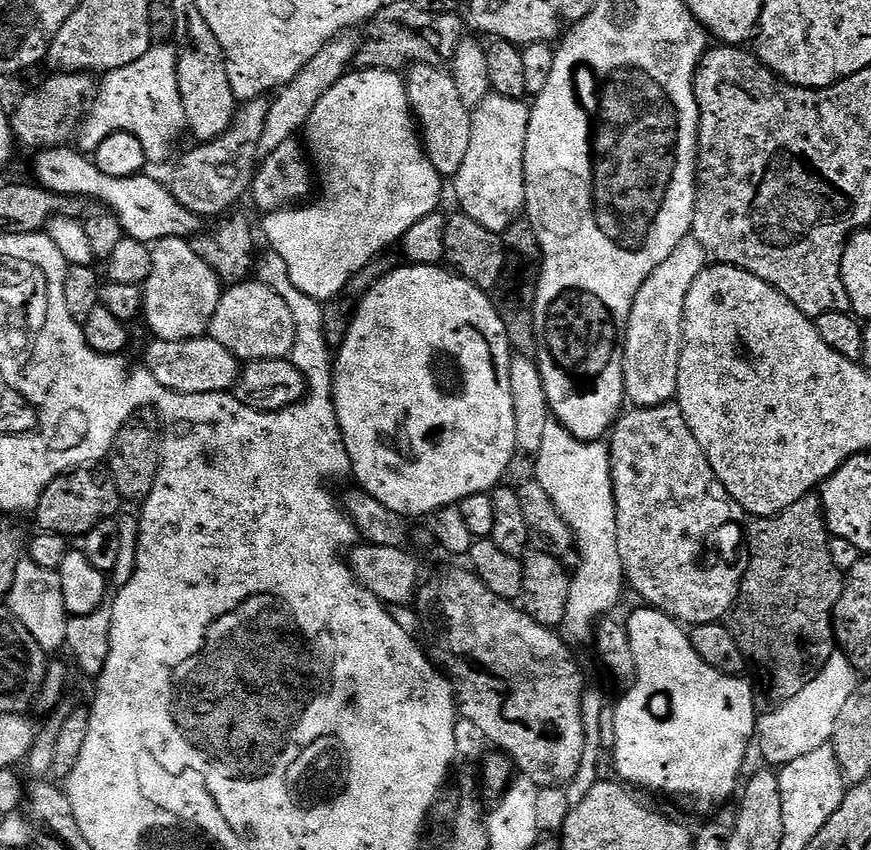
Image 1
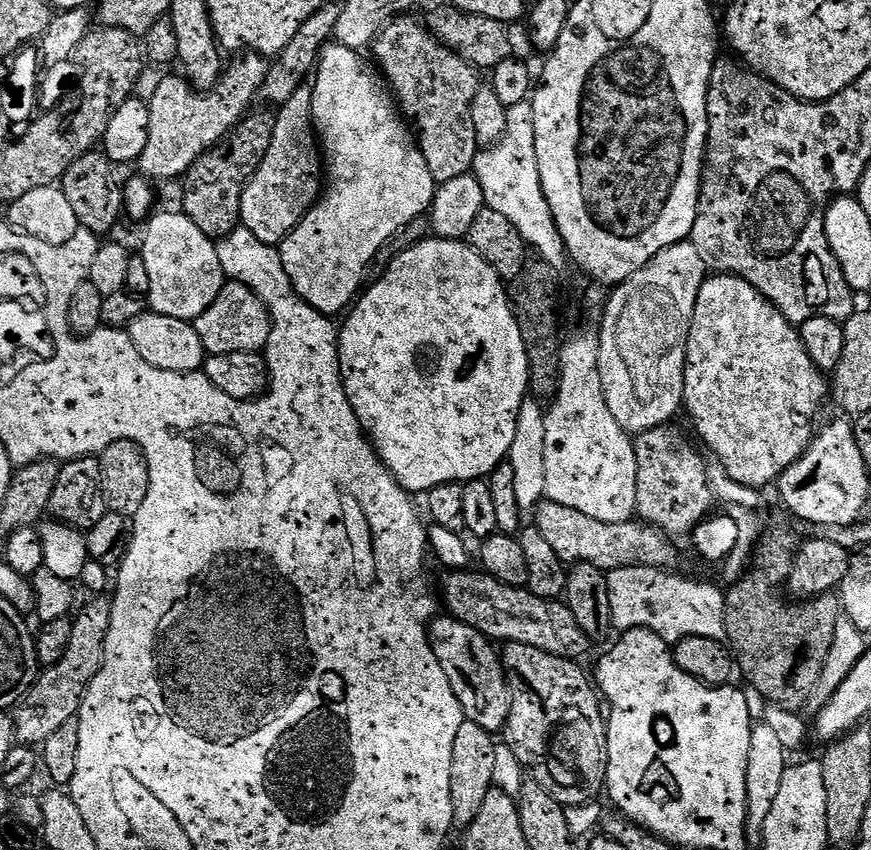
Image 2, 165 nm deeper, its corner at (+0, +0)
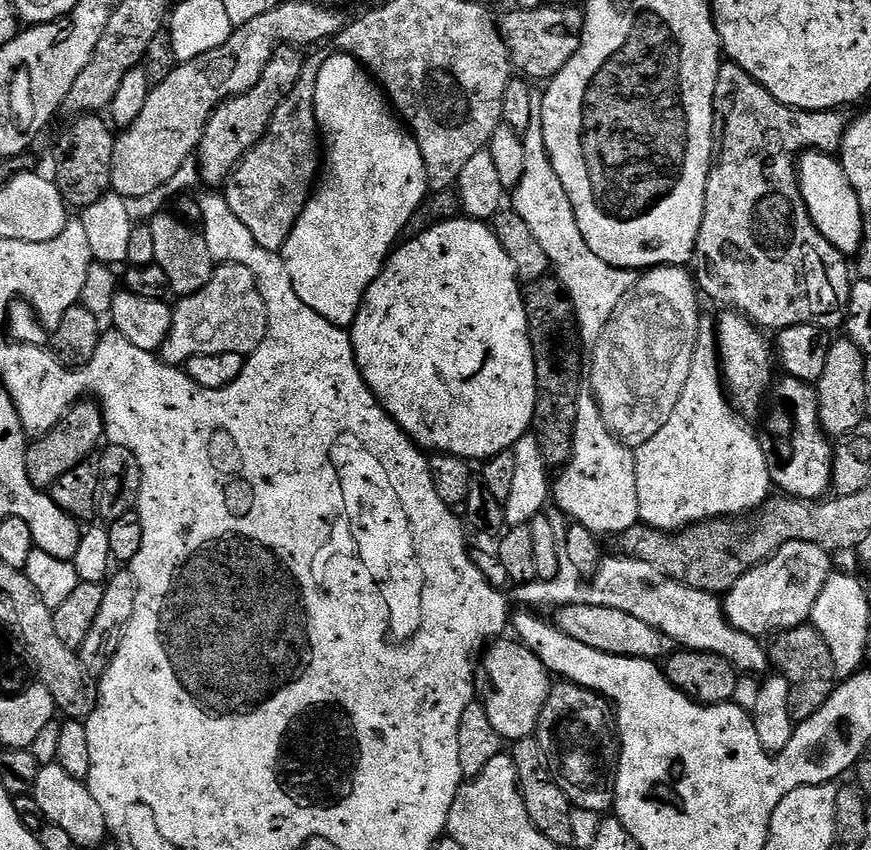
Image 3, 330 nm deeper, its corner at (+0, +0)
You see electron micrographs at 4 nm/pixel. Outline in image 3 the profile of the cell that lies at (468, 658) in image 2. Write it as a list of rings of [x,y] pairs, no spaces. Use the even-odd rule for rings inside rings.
[[[506,636],[494,640],[484,652],[484,670],[492,686],[487,698],[484,698],[484,709],[491,726],[497,730],[500,738],[509,743],[529,739],[536,731],[537,722],[544,707],[547,707],[552,689],[552,676],[545,670],[535,654],[520,641]]]

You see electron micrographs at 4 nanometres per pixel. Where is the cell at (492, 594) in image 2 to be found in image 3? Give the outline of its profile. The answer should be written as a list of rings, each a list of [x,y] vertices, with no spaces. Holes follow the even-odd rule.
[[[570,604],[561,607],[554,616],[557,624],[574,642],[583,642],[602,654],[614,654],[626,658],[659,661],[673,651],[674,641],[654,626],[647,625],[632,614],[622,610],[607,608],[604,605]]]

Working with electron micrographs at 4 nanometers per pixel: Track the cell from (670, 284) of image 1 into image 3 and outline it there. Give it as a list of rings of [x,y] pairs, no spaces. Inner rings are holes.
[[[687,267],[647,269],[612,313],[600,343],[595,345],[590,391],[601,408],[606,426],[621,443],[633,450],[650,442],[650,438],[654,438],[654,434],[670,422],[670,414],[674,414],[674,406],[678,406],[678,398],[682,398],[682,386],[686,386],[686,378],[690,374],[690,362],[696,349],[696,331],[702,319],[696,296],[698,285]]]

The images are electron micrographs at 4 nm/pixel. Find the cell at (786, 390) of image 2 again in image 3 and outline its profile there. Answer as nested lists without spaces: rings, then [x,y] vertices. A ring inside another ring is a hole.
[[[735,310],[723,313],[725,316],[718,320],[718,361],[722,369],[722,380],[730,393],[730,400],[741,413],[752,412],[760,404],[764,396],[764,390],[769,389],[768,378],[768,356],[770,360],[770,344],[764,341],[765,333],[757,328],[746,316],[741,316]]]

